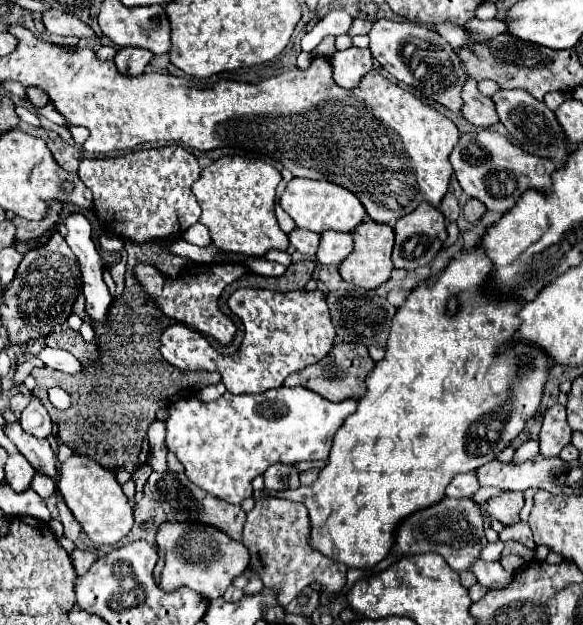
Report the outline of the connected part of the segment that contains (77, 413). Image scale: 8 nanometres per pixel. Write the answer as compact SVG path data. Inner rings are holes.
M123 237L125 251L129 253L127 275L125 275L125 291L121 299L115 299L109 307L107 321L93 321L95 339L87 343L81 339L79 331L65 329L61 333L51 333L45 337L45 345L53 349L65 349L73 353L85 367L83 375L67 375L47 377L43 385L33 389L33 395L41 399L53 423L59 425L61 441L71 447L77 455L91 457L101 463L111 473L125 469L135 473L141 465L147 463L149 439L147 431L155 421L155 413L163 407L171 407L181 397L195 397L201 389L215 385L221 381L219 373L207 371L181 371L169 365L159 351L159 339L167 325L175 323L165 319L163 313L149 301L149 295L137 285L133 277L133 261L155 261L155 267L161 269L169 277L177 277L181 269L189 263L189 259L177 257L167 251L167 247L175 239L151 239L143 245L133 243ZM49 387L61 387L71 395L71 407L65 411L55 409L49 399Z

